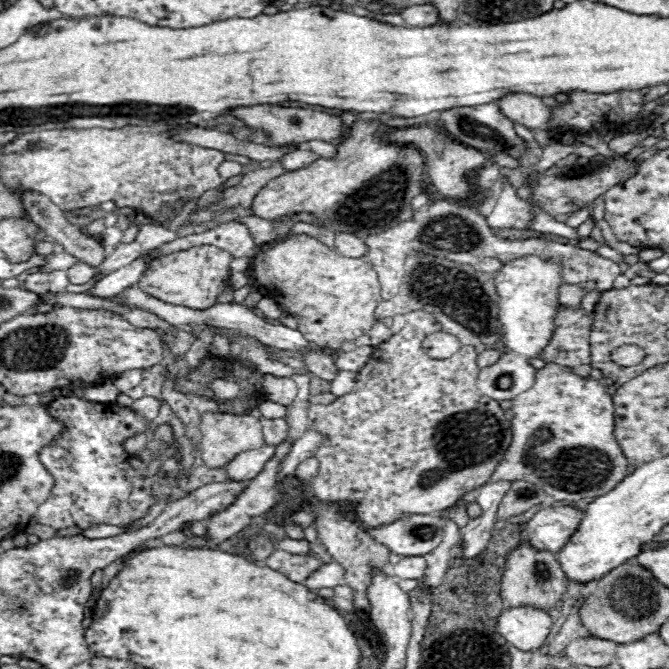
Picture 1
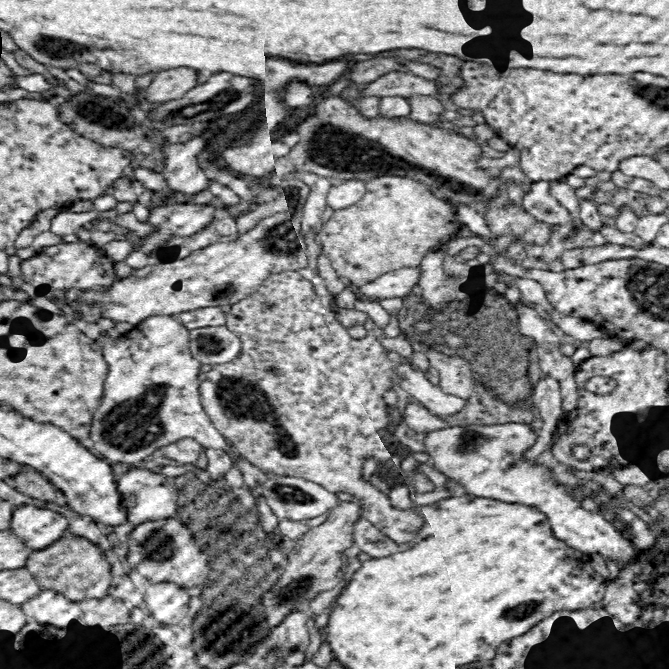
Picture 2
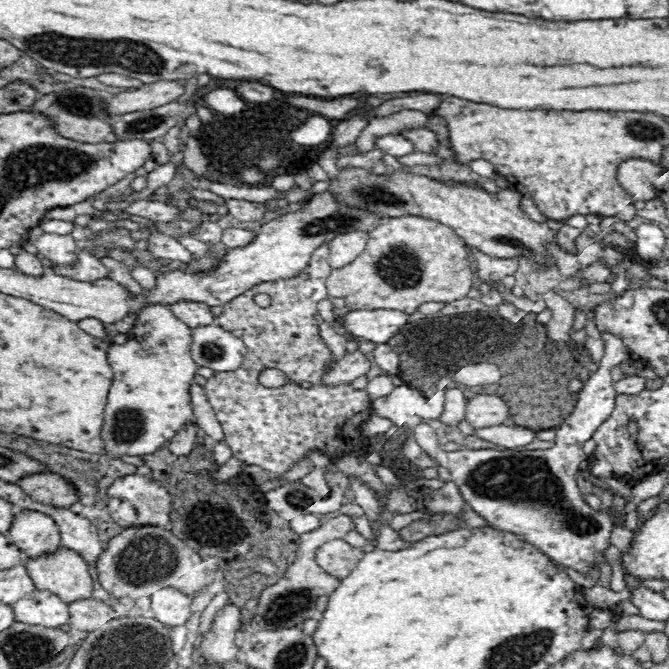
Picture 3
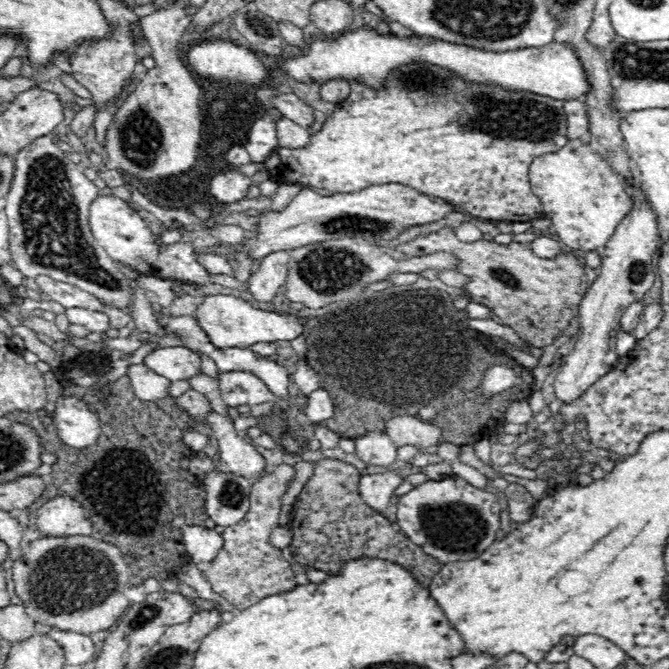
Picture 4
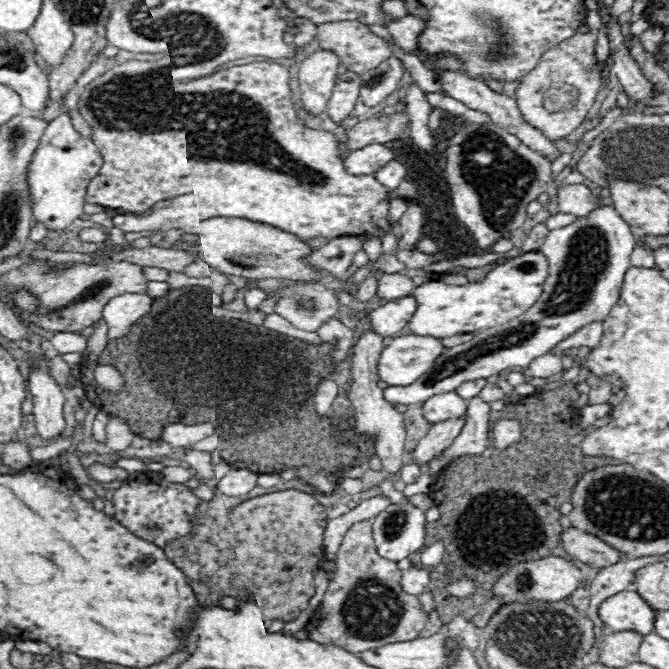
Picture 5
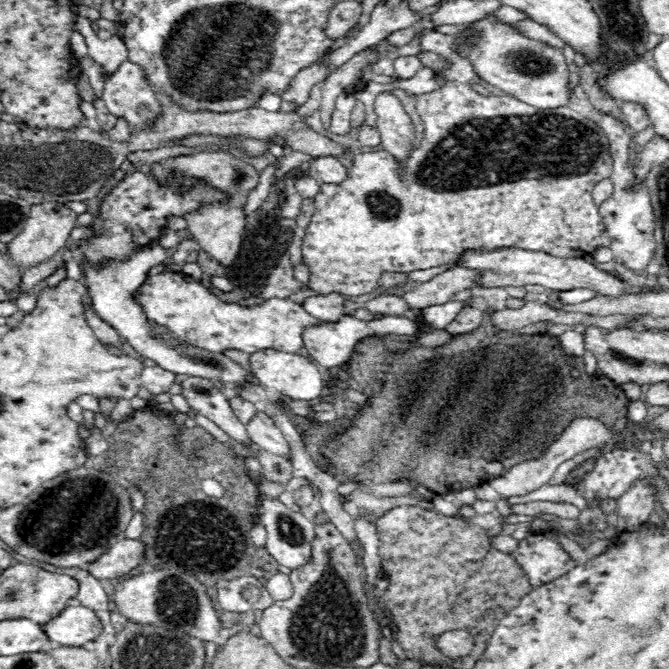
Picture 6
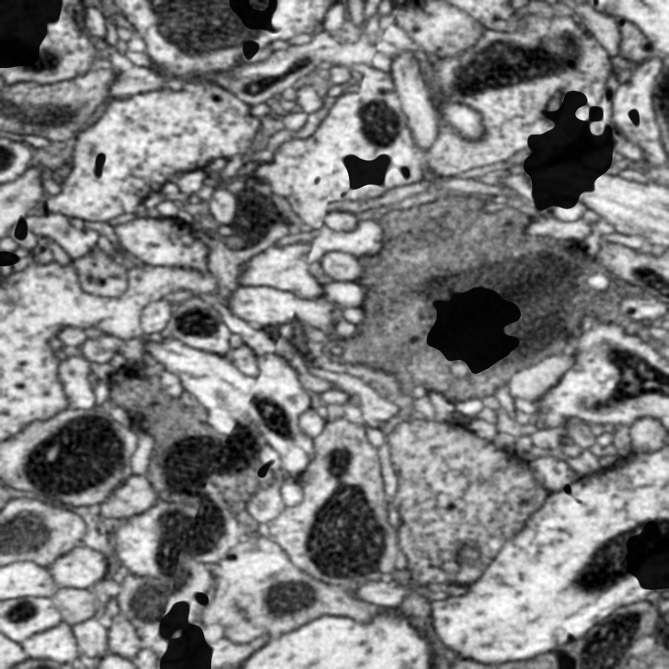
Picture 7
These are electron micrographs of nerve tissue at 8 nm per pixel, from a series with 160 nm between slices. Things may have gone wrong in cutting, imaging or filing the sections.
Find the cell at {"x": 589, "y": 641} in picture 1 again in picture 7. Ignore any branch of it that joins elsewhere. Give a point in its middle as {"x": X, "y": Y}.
{"x": 92, "y": 638}

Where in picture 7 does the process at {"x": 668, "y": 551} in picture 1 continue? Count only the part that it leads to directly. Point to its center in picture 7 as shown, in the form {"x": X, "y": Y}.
{"x": 81, "y": 567}

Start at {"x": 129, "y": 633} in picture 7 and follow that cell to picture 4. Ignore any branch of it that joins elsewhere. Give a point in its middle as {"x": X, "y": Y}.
{"x": 36, "y": 665}

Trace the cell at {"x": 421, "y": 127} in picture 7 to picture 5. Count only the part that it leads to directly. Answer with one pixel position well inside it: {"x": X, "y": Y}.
{"x": 317, "y": 74}

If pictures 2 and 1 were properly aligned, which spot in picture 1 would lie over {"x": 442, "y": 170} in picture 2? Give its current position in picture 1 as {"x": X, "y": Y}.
{"x": 261, "y": 229}

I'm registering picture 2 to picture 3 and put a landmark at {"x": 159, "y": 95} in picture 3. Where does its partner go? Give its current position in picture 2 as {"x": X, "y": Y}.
{"x": 156, "y": 93}

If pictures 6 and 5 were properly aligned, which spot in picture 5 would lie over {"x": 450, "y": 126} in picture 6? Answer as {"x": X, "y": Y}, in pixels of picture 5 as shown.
{"x": 253, "y": 107}

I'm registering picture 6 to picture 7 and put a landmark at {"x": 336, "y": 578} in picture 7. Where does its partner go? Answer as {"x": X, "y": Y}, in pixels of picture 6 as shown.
{"x": 327, "y": 667}

